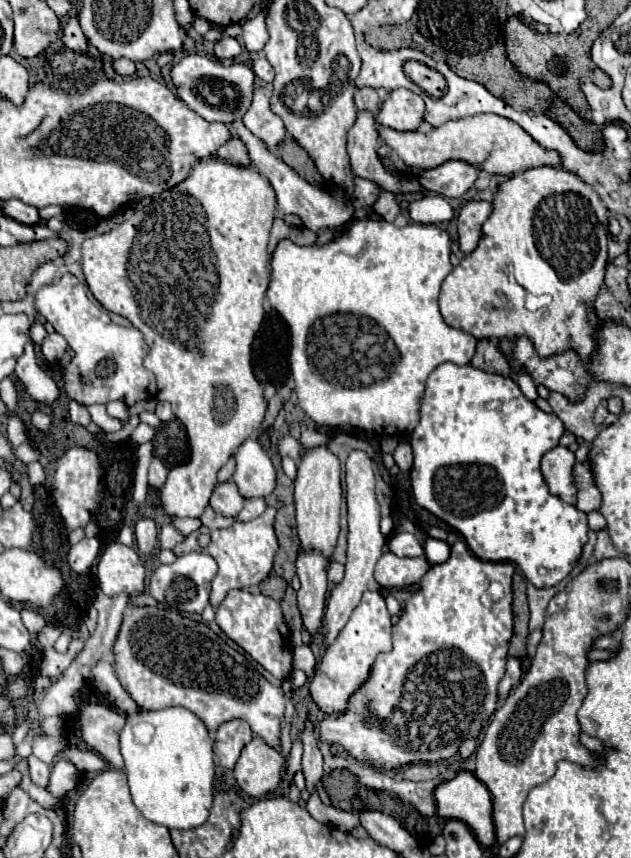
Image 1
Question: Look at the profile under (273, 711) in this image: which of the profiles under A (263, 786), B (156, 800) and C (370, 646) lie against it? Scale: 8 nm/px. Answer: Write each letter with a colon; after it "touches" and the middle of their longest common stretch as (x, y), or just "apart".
A: touches (266, 741)
B: touches (157, 709)
C: apart

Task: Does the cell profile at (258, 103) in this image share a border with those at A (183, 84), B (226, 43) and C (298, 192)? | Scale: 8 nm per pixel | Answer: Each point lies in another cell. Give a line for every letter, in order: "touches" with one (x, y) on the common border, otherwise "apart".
A: touches (251, 102)
B: apart
C: touches (259, 139)

